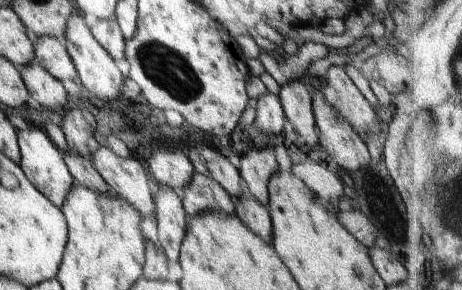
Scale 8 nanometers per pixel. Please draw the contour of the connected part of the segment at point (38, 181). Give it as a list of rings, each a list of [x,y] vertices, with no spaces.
[[[28,126],[27,130],[20,129],[16,134],[21,152],[19,165],[22,172],[26,178],[30,179],[40,194],[43,194],[54,206],[60,209],[72,188],[72,184],[76,183],[70,170],[68,170],[68,166],[66,166],[66,162],[64,162],[64,158],[62,158],[61,151],[50,141],[45,131],[36,128],[36,126]]]

